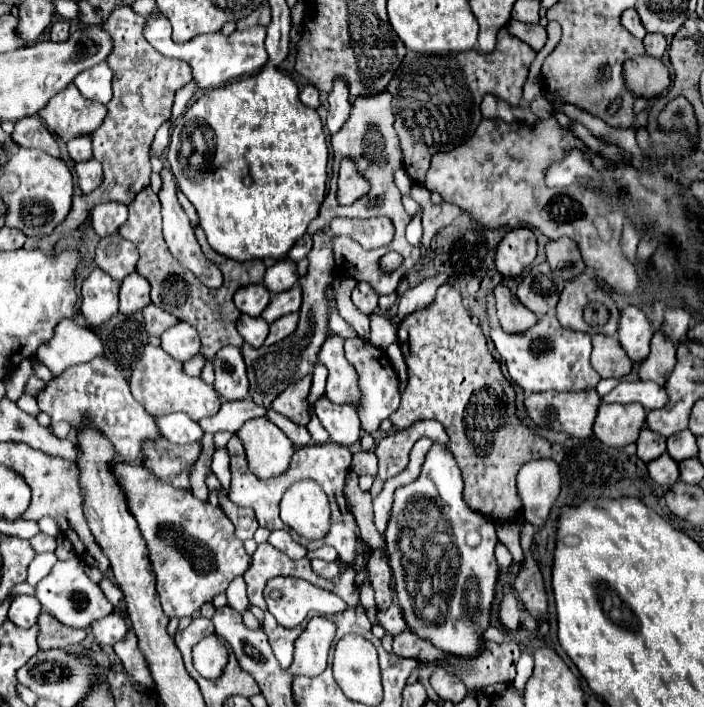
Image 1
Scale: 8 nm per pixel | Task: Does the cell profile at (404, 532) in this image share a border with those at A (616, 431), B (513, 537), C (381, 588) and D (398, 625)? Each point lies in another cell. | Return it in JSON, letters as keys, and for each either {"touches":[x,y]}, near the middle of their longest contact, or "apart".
{"A":"apart","B":{"touches":[496,532]},"C":{"touches":[388,564]},"D":{"touches":[403,616]}}

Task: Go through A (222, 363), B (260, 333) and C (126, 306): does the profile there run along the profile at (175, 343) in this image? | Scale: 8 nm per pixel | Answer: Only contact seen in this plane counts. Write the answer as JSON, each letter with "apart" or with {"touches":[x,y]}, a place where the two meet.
{"A":"apart","B":"apart","C":"apart"}

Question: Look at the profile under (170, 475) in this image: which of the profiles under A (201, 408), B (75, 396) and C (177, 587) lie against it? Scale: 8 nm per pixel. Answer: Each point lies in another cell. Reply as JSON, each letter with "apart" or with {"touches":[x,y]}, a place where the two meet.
{"A":"apart","B":{"touches":[144,443]},"C":{"touches":[162,480]}}

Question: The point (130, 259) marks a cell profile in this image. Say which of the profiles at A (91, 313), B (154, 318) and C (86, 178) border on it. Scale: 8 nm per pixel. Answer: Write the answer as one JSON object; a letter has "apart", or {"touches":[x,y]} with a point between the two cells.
{"A":{"touches":[107,273]},"B":"apart","C":"apart"}

